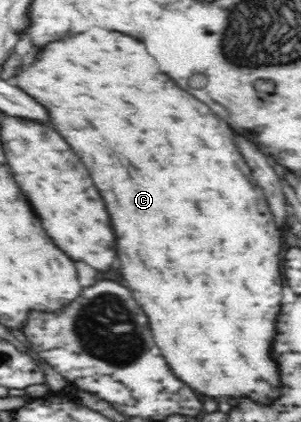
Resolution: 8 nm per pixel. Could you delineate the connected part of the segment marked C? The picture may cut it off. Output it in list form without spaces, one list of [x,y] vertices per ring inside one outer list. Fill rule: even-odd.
[[[92,28],[86,34],[72,36],[64,42],[56,42],[36,58],[30,72],[18,76],[16,84],[50,110],[56,130],[60,130],[60,134],[70,142],[70,146],[82,158],[82,162],[90,170],[90,176],[100,188],[108,210],[112,210],[110,216],[114,220],[112,226],[118,236],[118,252],[120,252],[118,260],[122,262],[122,270],[124,270],[122,276],[130,284],[136,284],[136,286],[130,286],[130,290],[138,300],[138,304],[142,306],[142,310],[148,314],[154,340],[160,346],[162,354],[166,356],[176,378],[184,380],[190,388],[196,388],[196,392],[200,392],[208,400],[227,401],[229,398],[238,398],[238,400],[247,398],[262,406],[276,404],[278,398],[282,396],[282,376],[272,348],[278,334],[276,324],[282,310],[282,290],[284,290],[284,278],[280,276],[282,238],[280,238],[278,226],[274,224],[272,212],[268,212],[264,192],[256,192],[258,184],[252,176],[252,170],[248,168],[242,154],[238,152],[234,144],[234,134],[230,132],[230,128],[224,122],[220,122],[204,102],[180,90],[180,86],[172,78],[162,76],[156,60],[144,50],[144,44],[140,40],[132,36],[124,36],[120,32],[108,32],[102,28]]]

